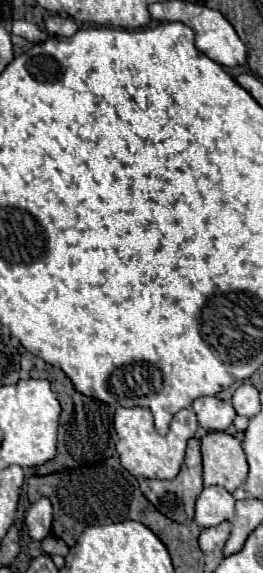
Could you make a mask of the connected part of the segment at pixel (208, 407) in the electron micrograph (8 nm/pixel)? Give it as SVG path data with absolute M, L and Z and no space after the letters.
M199 397L191 407L197 409L197 421L205 431L227 431L235 419L233 405L217 397Z

